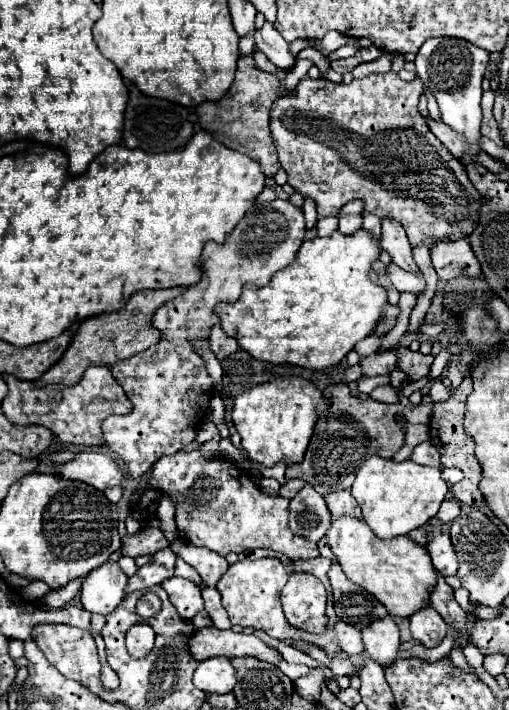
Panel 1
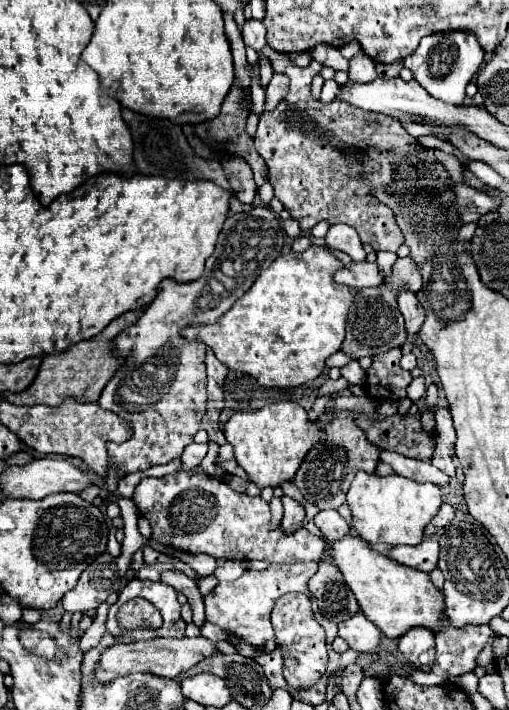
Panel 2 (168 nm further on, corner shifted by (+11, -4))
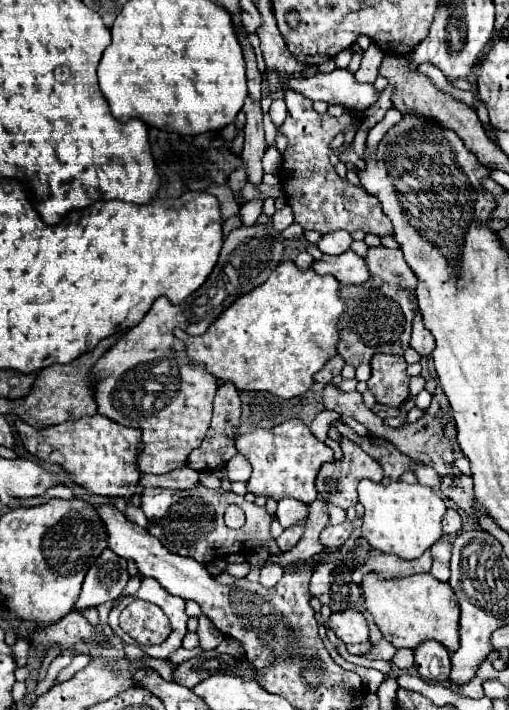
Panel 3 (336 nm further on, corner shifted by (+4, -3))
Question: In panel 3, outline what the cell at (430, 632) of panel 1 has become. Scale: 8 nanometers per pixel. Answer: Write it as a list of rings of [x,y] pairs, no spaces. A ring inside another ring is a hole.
[[[429,639],[425,643],[419,643],[413,649],[413,655],[415,655],[415,669],[425,681],[443,683],[449,679],[451,671],[449,651],[439,641]]]

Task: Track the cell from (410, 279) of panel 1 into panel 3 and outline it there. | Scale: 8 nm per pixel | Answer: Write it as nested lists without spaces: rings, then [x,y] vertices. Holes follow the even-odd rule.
[[[351,249],[341,255],[323,255],[313,269],[319,275],[333,275],[343,285],[363,285],[371,277],[365,259]]]

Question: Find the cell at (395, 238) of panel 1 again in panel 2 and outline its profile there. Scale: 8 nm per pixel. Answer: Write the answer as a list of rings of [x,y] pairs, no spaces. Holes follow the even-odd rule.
[[[402,290],[398,296],[398,306],[400,306],[400,312],[406,322],[406,332],[412,336],[418,334],[422,328],[422,322],[424,322],[424,308],[418,302],[416,294],[410,290]]]

